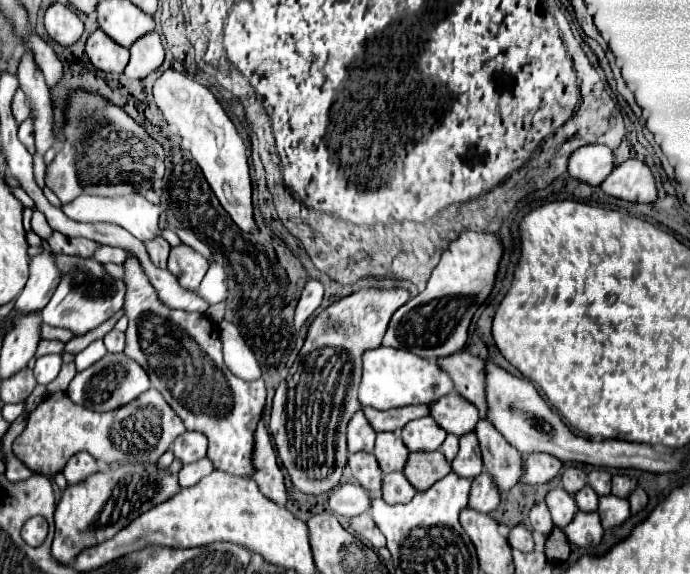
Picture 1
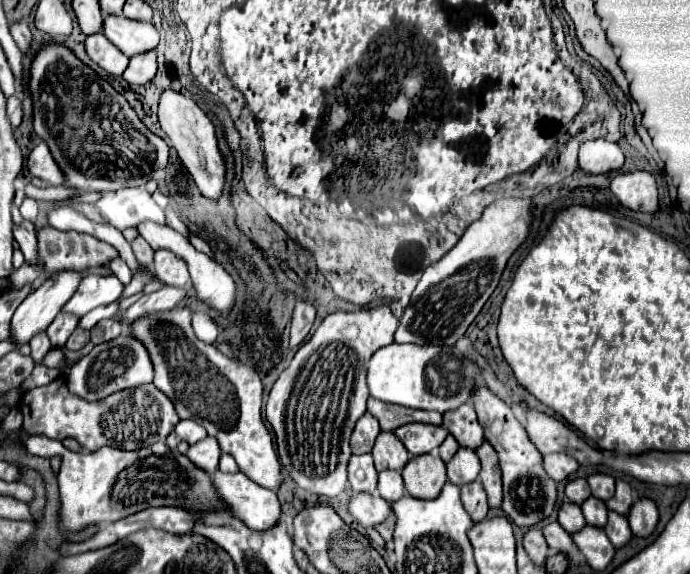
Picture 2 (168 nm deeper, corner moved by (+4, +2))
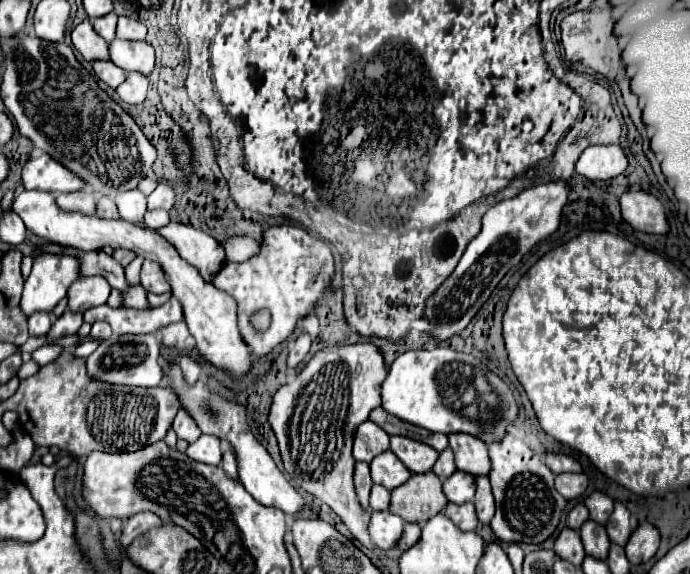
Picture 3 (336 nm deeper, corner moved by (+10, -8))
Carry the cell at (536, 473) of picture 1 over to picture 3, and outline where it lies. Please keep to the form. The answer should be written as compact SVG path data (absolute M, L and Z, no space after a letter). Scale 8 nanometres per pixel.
M557 474L555 476L555 490L567 498L579 498L587 488L587 476L585 474Z

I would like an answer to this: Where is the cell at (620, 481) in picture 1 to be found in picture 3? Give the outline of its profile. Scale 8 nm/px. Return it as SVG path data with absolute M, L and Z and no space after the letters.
M615 502L615 510L613 510L609 522L605 524L605 530L611 538L611 542L617 542L619 546L625 546L625 542L629 540L629 536L631 536L629 510L621 502Z

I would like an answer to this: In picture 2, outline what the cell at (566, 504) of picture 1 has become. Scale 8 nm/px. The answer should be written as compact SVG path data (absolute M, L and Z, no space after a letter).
M565 502L561 508L559 508L559 524L569 532L569 534L575 534L575 532L579 532L587 522L585 522L585 518L583 518L583 512L581 512L581 508L577 506L577 504L569 504L569 502Z

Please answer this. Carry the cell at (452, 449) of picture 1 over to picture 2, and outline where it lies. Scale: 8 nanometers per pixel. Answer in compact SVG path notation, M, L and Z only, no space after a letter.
M449 434L447 438L445 438L445 442L439 446L439 454L441 454L441 460L443 462L449 462L453 456L455 456L455 452L459 450L459 444L457 444L457 440Z

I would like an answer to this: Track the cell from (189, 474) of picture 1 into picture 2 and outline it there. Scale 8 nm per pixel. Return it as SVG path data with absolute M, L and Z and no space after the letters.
M205 436L203 440L199 440L199 444L193 444L187 452L187 456L191 458L191 462L195 462L199 468L203 468L205 472L213 474L219 466L219 456L221 456L221 448L219 442L213 436Z

